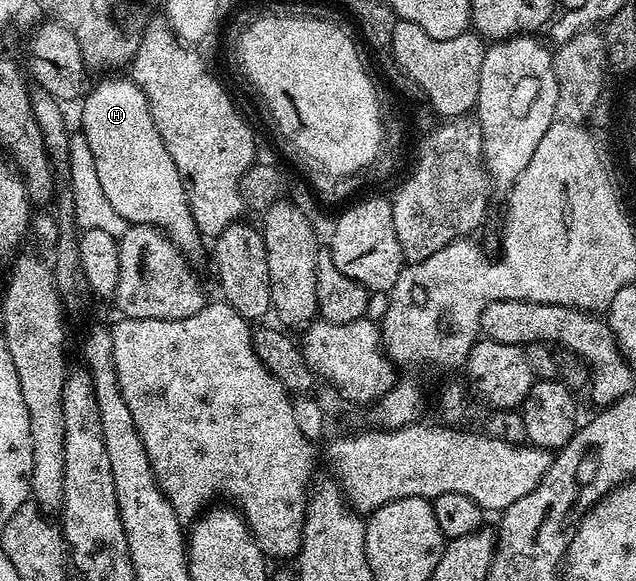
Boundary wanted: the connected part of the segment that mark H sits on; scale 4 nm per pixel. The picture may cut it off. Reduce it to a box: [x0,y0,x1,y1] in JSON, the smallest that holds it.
[83,79,201,254]

